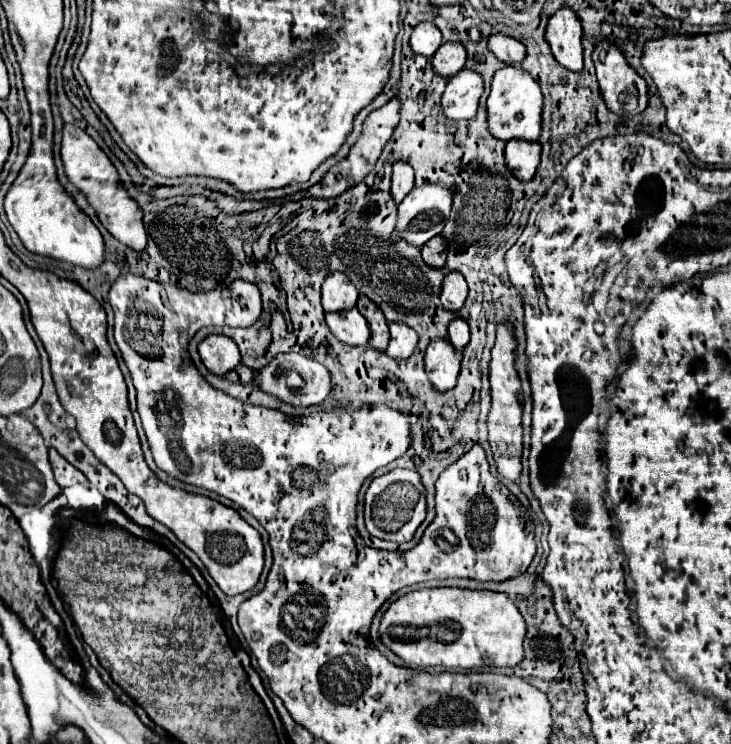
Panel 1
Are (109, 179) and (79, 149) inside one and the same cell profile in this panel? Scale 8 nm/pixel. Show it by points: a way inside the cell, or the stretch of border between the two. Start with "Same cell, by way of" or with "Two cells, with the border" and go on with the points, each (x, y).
Same cell, by way of (93, 171)

